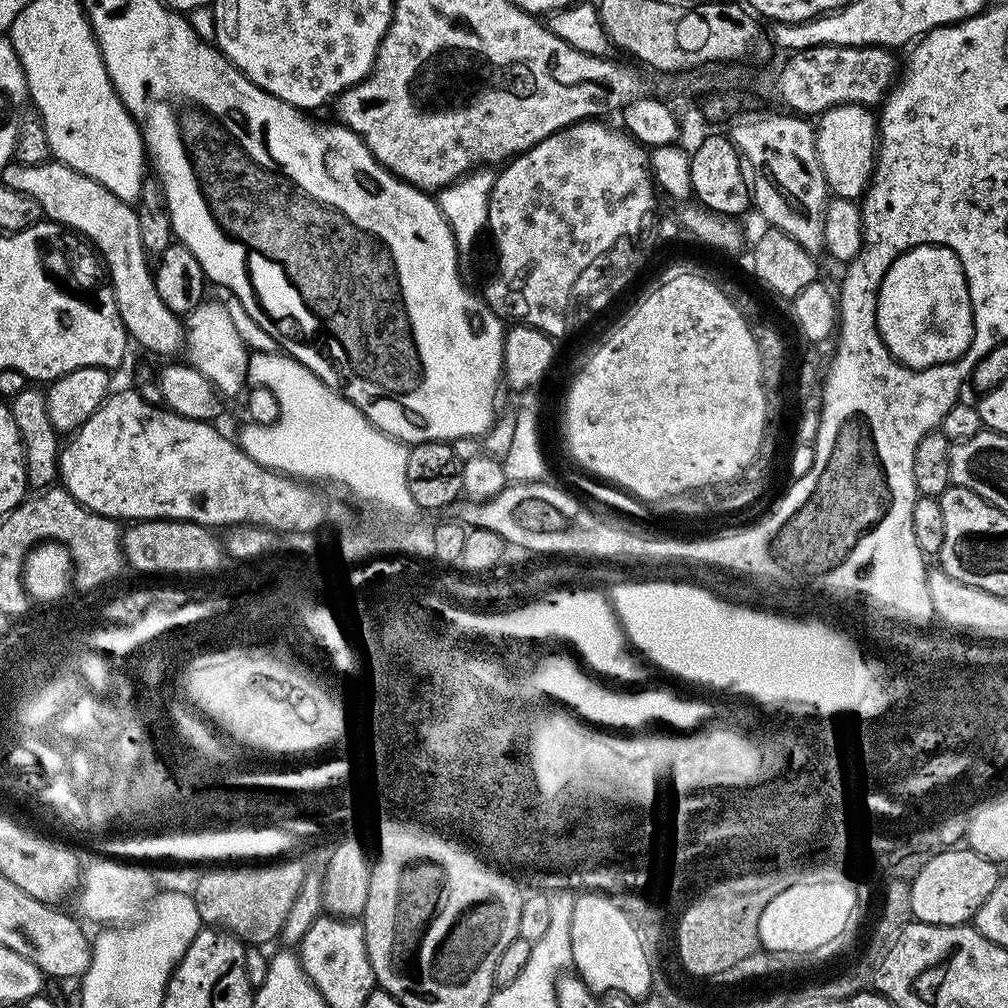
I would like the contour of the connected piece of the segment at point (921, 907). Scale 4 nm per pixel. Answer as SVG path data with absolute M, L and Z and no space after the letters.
M967 846L945 847L937 856L929 855L922 870L910 882L912 920L938 926L969 923L978 906L998 886L1002 872L996 868L999 868L997 861L982 858L982 854Z

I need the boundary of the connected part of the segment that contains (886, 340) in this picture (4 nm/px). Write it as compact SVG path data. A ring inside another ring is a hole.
M920 248L900 260L888 264L882 272L874 292L874 330L884 348L890 352L890 362L900 370L922 374L942 368L944 362L962 362L962 354L970 350L976 332L970 326L970 282L966 282L966 270L954 248Z

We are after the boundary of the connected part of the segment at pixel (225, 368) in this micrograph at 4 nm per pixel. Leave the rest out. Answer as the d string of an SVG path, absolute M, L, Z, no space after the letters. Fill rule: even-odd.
M202 302L187 315L184 325L187 363L200 373L206 374L208 380L213 381L217 391L225 397L234 396L240 390L242 392L247 383L251 353L235 329L227 305Z

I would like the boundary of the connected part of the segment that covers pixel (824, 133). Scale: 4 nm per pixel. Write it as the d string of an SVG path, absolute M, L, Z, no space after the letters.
M843 104L820 113L815 121L816 149L818 162L822 162L822 174L828 183L829 193L842 200L859 201L872 181L872 169L876 167L876 150L878 147L878 120L872 116L867 107L862 104Z

